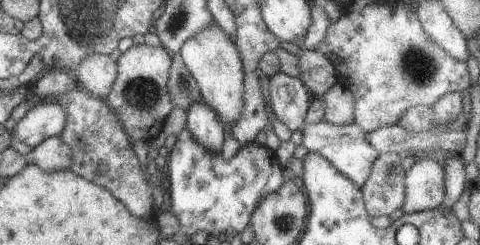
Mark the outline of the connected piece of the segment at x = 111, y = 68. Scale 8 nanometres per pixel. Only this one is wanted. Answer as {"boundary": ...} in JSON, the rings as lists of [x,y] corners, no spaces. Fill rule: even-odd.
{"boundary":[[[91,54],[78,66],[73,77],[95,97],[105,98],[111,94],[118,78],[118,62],[110,55]]]}

